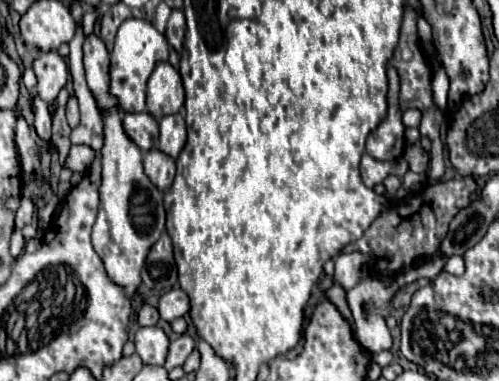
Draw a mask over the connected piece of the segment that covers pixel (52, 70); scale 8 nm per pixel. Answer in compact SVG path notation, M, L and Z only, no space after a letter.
M36 49L32 69L34 69L36 79L38 79L36 91L50 105L50 111L52 111L52 101L58 97L58 91L68 81L66 61L58 51L46 51L44 53L44 51Z

